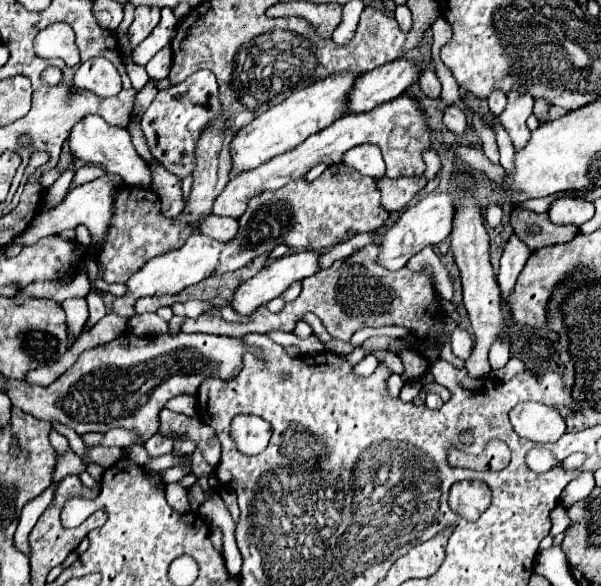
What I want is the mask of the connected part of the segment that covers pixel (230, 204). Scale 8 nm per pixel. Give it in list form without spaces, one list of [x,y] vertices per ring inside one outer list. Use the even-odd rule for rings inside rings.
[[[404,93],[392,101],[386,101],[374,107],[372,111],[348,113],[338,121],[334,121],[334,125],[328,125],[326,129],[322,129],[322,133],[310,135],[302,145],[298,145],[298,149],[292,149],[290,153],[282,153],[282,157],[274,157],[274,161],[268,161],[266,165],[260,165],[258,169],[246,171],[230,179],[226,189],[214,199],[212,213],[238,219],[246,211],[246,203],[254,193],[262,193],[266,189],[278,189],[288,181],[306,175],[318,163],[336,165],[340,163],[342,155],[348,149],[356,147],[358,143],[374,143],[382,149],[382,157],[386,161],[386,177],[390,179],[418,177],[426,169],[422,155],[426,149],[432,147],[430,137],[432,137],[432,129],[426,123],[426,113],[422,111],[418,99],[410,93]]]

